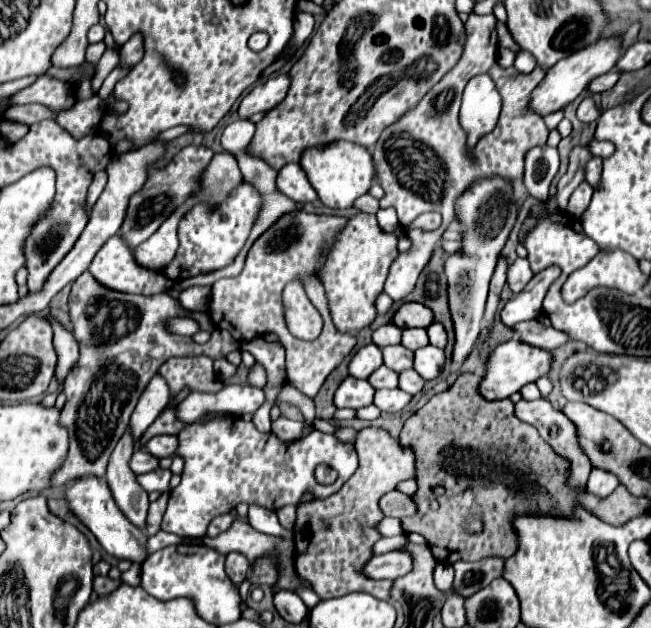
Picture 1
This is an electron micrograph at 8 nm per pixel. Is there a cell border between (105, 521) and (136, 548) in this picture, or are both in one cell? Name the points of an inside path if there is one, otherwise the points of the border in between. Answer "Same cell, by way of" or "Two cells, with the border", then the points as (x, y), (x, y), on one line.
Same cell, by way of (103, 530), (131, 549)

